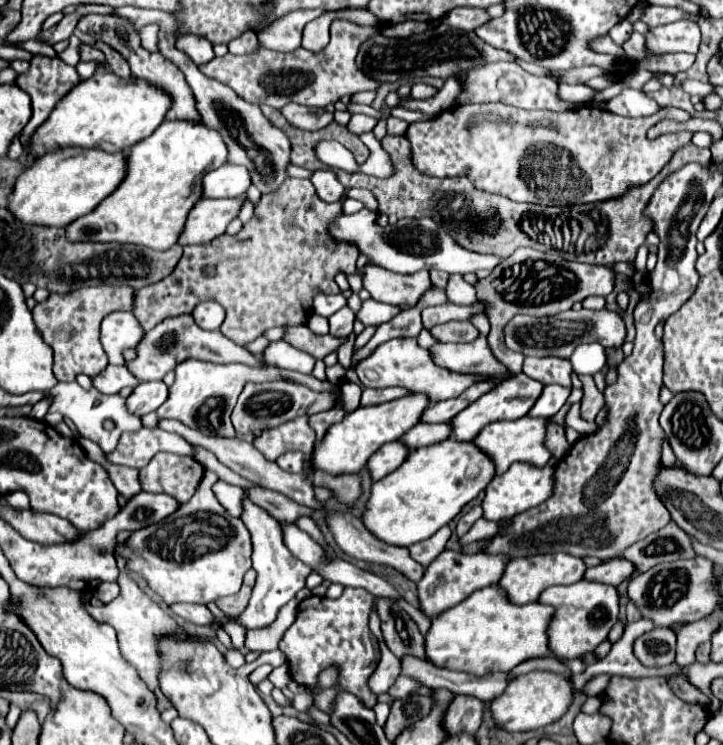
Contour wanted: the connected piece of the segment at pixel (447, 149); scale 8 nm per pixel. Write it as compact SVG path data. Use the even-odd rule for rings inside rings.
M460 104L456 108L448 108L436 114L432 120L412 122L406 130L406 138L412 150L412 164L426 176L436 178L452 178L452 176L466 176L478 190L490 194L502 194L514 202L538 202L538 204L584 204L584 202L598 202L610 196L620 196L632 184L646 184L656 172L670 160L672 152L680 146L686 146L692 138L688 130L676 134L662 134L654 140L646 138L650 126L654 126L662 118L674 120L690 120L690 114L682 108L660 108L652 116L642 118L624 118L614 112L602 108L580 106L580 110L570 112L542 112L542 110L520 110L508 104ZM478 114L494 114L502 120L512 122L482 122L478 126L468 126L470 118ZM532 120L550 120L552 128L532 126Z

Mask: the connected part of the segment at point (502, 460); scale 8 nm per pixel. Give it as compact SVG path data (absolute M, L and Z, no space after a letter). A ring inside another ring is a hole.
M518 418L512 422L494 422L472 440L496 466L496 476L504 474L510 464L514 462L526 462L542 468L550 460L550 452L544 448L544 434L546 434L546 420L544 418Z

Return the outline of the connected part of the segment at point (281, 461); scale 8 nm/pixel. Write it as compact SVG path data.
M290 451L280 456L276 462L288 472L298 473L305 468L306 456L298 451Z

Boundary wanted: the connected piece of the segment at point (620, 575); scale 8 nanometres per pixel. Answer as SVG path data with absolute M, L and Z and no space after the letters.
M614 558L614 560L602 562L602 564L598 564L598 566L586 568L584 580L618 586L622 580L630 578L632 572L634 572L634 566L632 566L628 560L618 560L618 558Z

